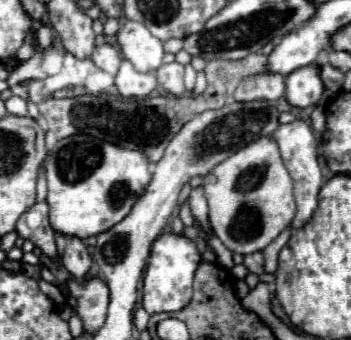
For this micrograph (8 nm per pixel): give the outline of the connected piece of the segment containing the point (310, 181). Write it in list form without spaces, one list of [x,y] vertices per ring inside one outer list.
[[[294,120],[290,124],[280,124],[278,130],[270,136],[282,154],[284,166],[288,168],[292,180],[294,180],[294,198],[296,198],[296,216],[292,220],[292,228],[302,228],[314,214],[314,210],[318,208],[318,192],[322,188],[322,174],[320,174],[320,166],[318,166],[318,154],[316,154],[316,140],[312,134],[312,128],[304,122],[304,120]]]

